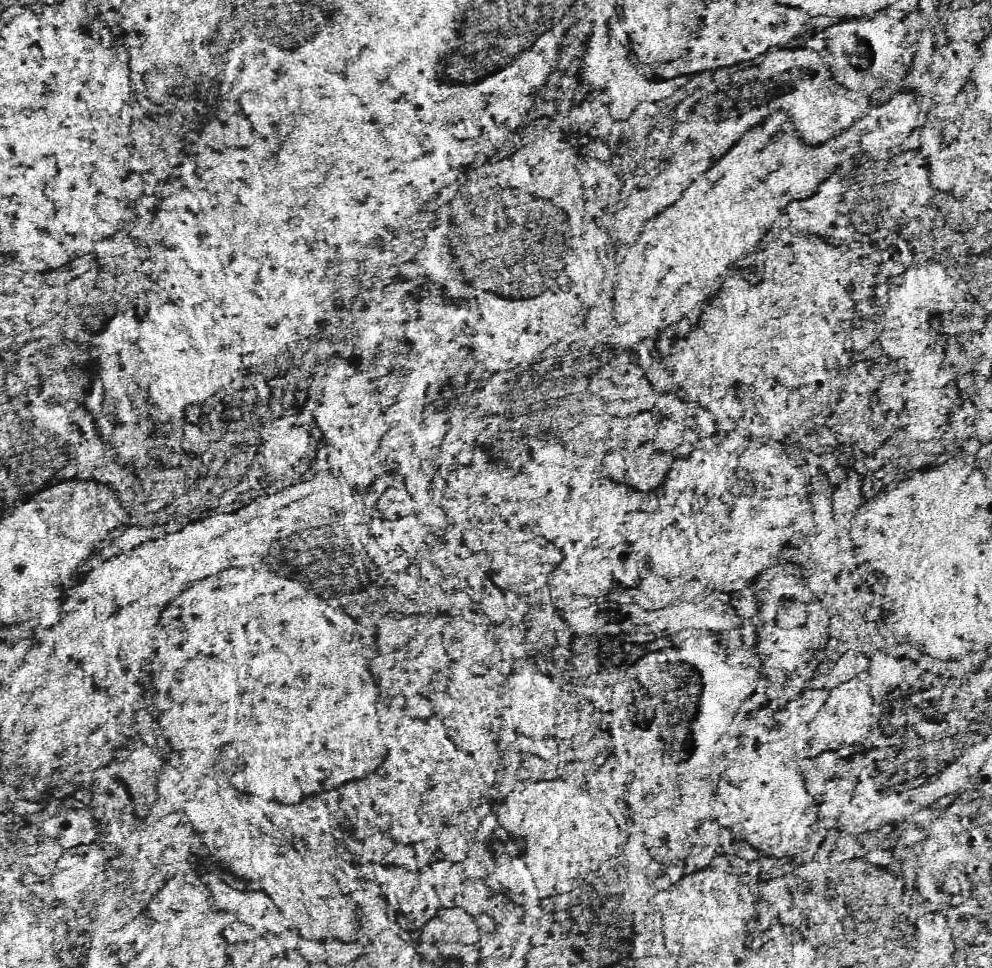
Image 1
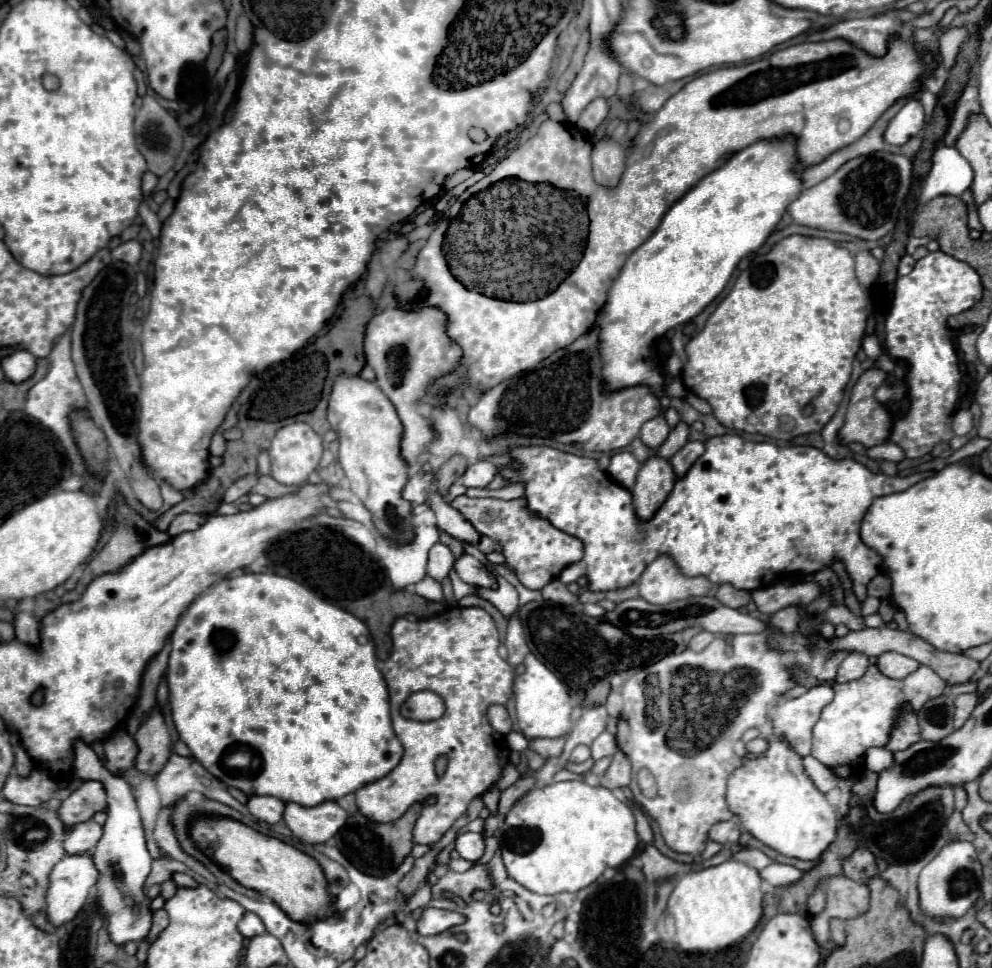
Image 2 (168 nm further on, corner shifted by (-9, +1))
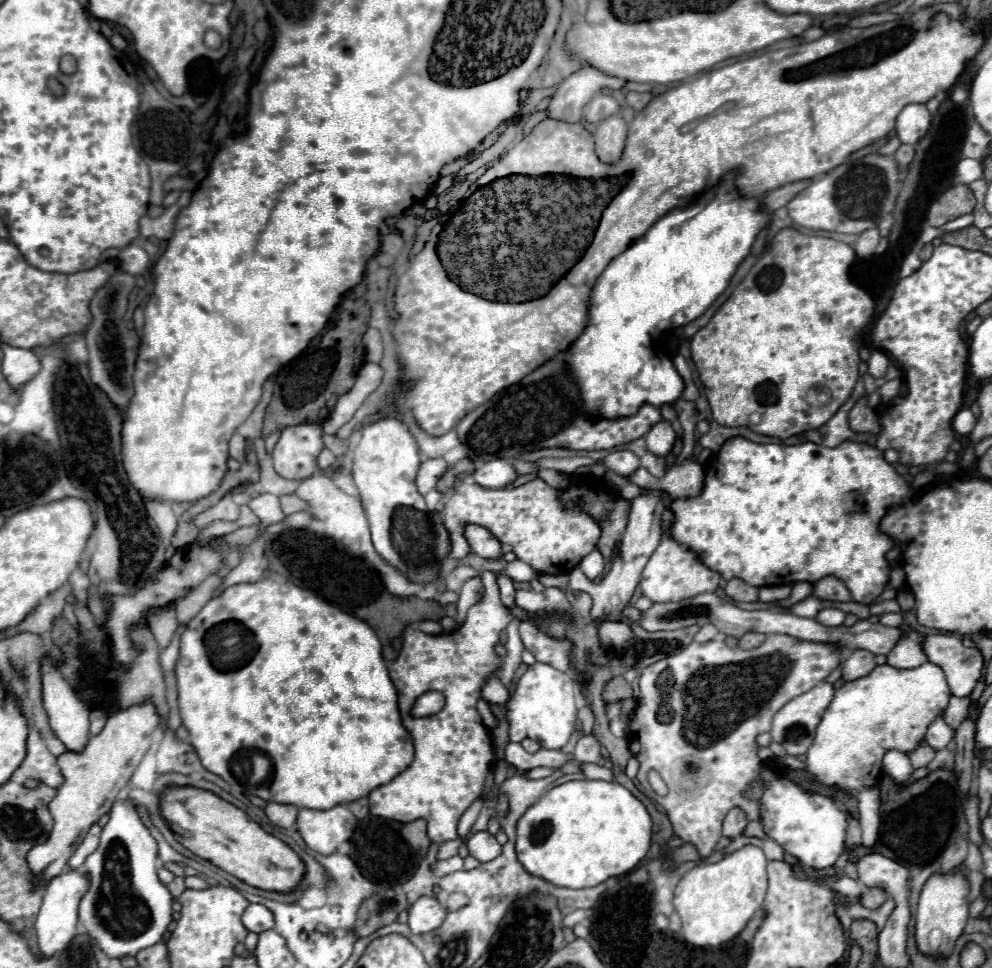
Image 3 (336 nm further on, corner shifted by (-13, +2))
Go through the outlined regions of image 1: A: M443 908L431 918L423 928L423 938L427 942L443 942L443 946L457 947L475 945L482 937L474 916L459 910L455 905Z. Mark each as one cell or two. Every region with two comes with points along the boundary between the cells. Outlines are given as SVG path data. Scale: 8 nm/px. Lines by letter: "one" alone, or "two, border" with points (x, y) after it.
A: one

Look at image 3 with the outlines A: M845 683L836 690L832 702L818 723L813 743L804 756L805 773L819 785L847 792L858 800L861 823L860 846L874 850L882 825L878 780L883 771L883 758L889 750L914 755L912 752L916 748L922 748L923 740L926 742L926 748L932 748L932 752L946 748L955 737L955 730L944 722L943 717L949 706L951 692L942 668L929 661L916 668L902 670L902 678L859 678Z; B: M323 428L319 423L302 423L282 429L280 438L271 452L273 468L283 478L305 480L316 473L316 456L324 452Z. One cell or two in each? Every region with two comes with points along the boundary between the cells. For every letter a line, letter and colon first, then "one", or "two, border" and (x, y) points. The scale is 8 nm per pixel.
A: two, border (942, 717), (938, 716), (927, 727), (924, 732), (924, 739)
B: one

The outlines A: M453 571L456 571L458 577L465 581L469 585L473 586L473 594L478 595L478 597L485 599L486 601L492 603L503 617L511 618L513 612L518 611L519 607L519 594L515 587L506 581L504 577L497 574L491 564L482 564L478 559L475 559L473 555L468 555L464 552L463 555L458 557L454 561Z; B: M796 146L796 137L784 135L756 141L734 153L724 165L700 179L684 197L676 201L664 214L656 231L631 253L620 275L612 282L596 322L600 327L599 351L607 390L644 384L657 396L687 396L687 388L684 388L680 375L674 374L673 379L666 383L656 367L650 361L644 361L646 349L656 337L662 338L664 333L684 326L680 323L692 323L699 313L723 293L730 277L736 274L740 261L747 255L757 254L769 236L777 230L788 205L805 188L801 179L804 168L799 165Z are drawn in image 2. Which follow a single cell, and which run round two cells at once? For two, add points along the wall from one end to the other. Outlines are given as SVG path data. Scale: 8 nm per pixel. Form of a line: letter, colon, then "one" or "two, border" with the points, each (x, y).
A: two, border (485, 564), (485, 567), (493, 575), (496, 585), (494, 587), (473, 586)
B: one

